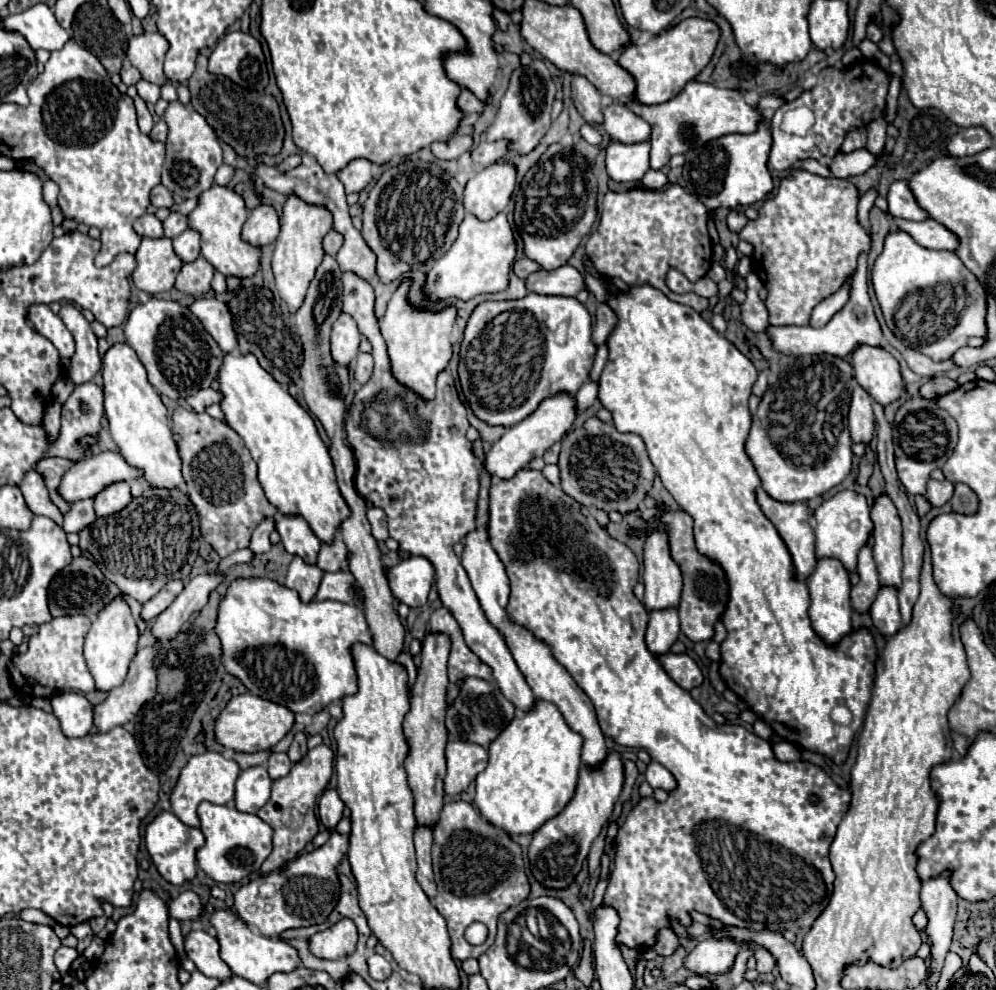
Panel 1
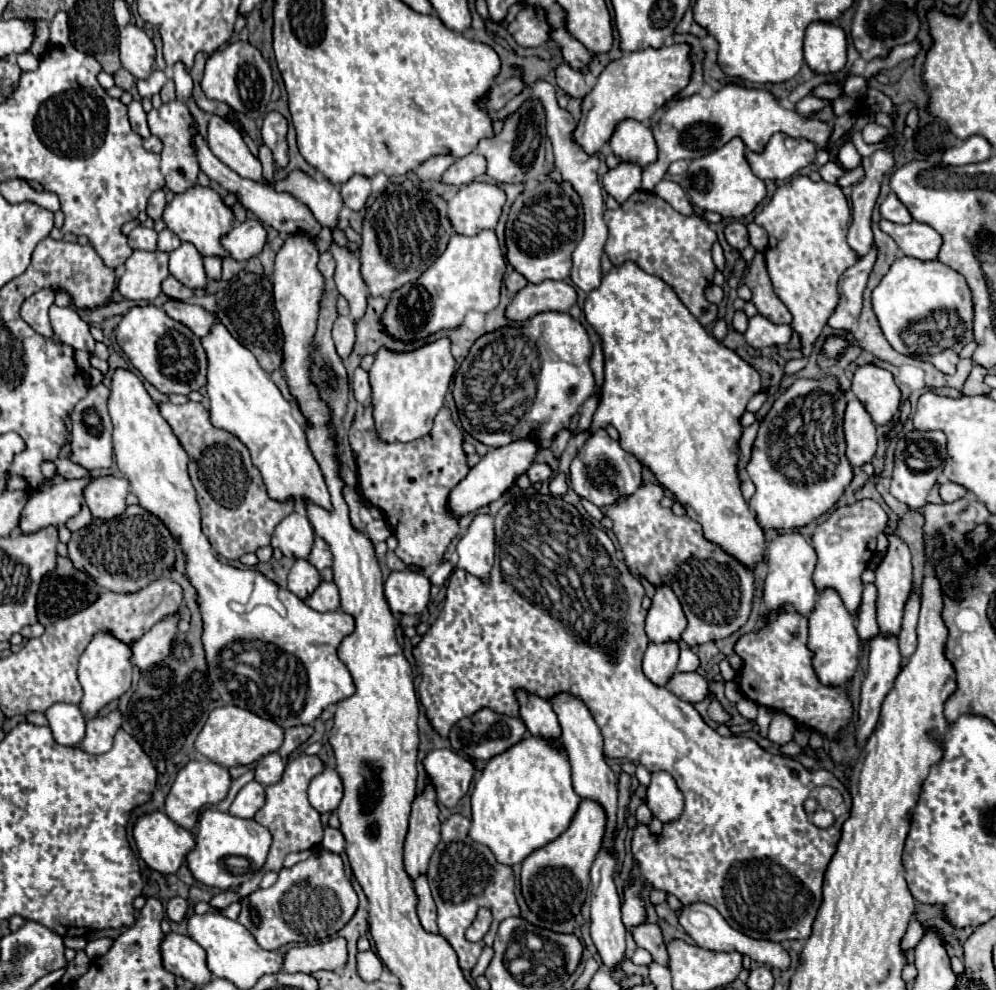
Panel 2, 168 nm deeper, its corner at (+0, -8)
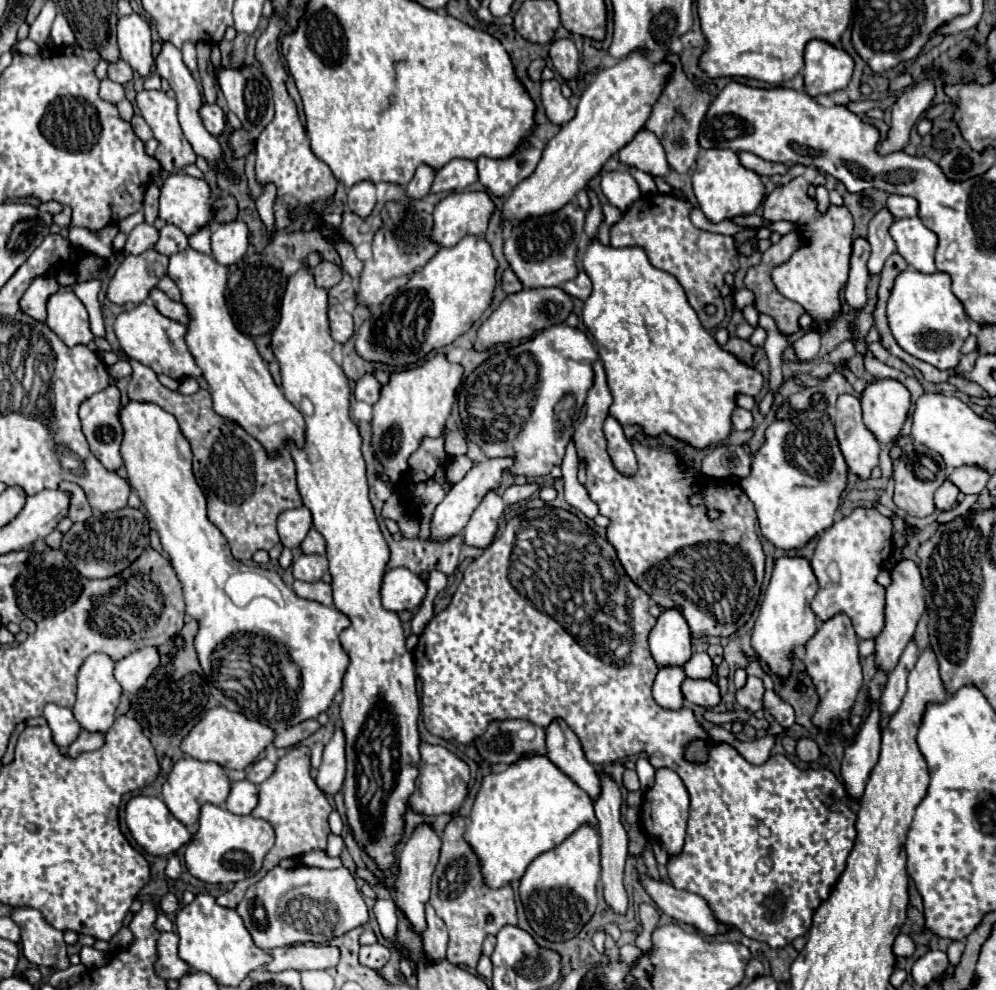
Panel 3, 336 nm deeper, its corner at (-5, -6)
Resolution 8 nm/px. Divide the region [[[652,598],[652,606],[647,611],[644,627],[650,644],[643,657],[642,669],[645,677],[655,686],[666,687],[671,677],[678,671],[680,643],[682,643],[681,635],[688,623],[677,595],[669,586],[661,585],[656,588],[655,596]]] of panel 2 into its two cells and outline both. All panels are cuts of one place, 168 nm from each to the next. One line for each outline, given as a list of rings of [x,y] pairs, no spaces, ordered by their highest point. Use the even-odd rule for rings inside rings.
[[[667,585],[656,588],[652,606],[647,611],[645,634],[649,643],[682,643],[681,635],[688,625],[677,595]]]
[[[675,642],[650,643],[642,661],[643,673],[655,686],[666,687],[677,673],[679,661],[680,645]]]

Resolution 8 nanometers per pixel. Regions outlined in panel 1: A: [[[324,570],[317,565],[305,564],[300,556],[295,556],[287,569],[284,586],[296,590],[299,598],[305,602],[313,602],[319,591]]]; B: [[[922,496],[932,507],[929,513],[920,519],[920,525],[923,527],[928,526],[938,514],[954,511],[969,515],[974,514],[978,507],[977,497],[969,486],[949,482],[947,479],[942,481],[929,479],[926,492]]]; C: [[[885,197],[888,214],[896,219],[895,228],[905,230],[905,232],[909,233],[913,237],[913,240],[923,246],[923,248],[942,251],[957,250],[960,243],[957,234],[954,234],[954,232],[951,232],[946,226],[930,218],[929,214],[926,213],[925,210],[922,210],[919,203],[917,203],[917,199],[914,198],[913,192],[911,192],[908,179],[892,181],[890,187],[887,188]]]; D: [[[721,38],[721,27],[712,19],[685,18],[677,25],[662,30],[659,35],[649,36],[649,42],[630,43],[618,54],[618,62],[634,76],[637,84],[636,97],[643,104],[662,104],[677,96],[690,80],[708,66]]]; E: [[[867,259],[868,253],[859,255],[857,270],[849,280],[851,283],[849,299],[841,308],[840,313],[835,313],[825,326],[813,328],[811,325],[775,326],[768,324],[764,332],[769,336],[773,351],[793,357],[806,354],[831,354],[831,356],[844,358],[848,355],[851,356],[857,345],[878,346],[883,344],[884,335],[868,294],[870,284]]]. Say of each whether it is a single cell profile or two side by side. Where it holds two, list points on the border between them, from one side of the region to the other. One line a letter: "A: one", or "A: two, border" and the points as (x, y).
A: one
B: two, border (954, 483), (949, 499), (943, 505), (932, 508)
C: two, border (929, 218), (927, 217), (920, 221), (896, 219)
D: one
E: one

